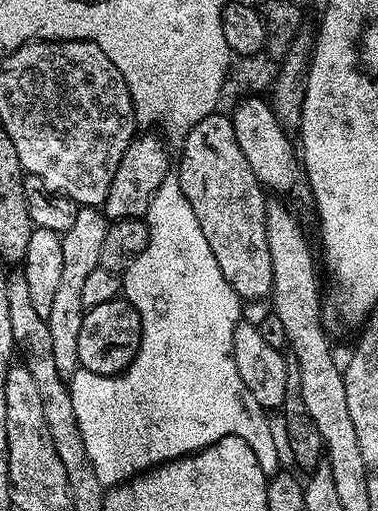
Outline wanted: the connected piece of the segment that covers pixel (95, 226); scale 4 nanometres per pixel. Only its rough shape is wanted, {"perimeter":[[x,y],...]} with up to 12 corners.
{"perimeter":[[80,207],[62,233],[62,282],[46,316],[65,380],[78,369],[82,284],[100,266],[109,219]]}

